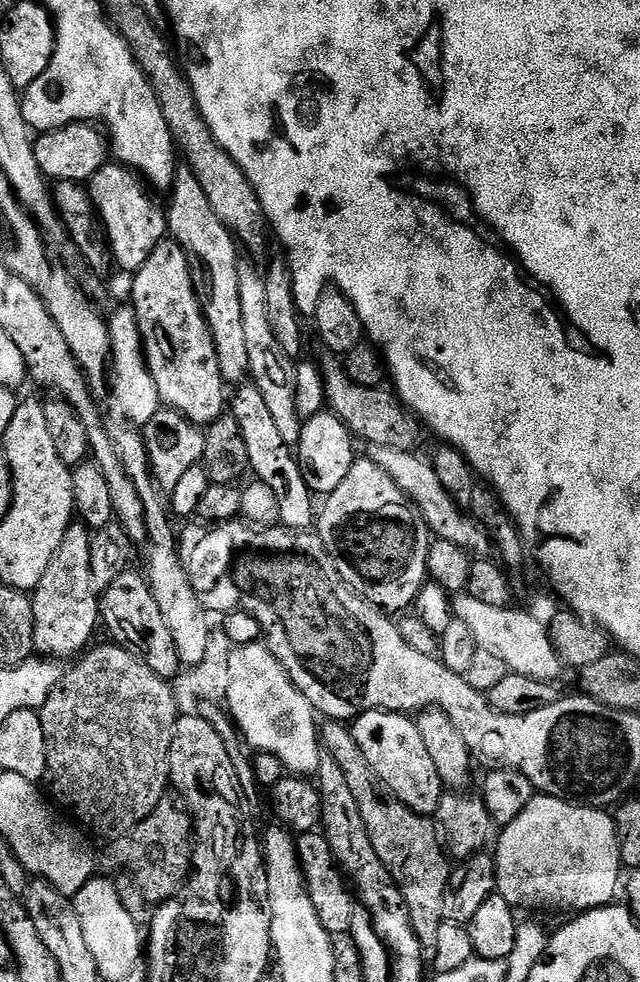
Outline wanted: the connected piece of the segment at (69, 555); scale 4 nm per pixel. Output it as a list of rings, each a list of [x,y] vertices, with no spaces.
[[[79,522],[68,525],[62,546],[54,554],[42,582],[31,593],[34,610],[34,649],[41,657],[57,662],[79,657],[93,643],[96,624],[101,623],[100,601],[97,589],[92,586],[90,574],[89,529]]]

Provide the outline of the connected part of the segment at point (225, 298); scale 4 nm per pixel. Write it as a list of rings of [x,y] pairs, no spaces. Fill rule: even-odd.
[[[187,168],[176,169],[176,177],[170,189],[172,201],[166,204],[168,236],[188,256],[196,298],[208,323],[214,346],[218,352],[218,370],[225,385],[239,386],[249,379],[250,353],[246,350],[246,333],[242,327],[242,298],[238,298],[238,270],[241,261],[236,260],[238,245],[232,232],[214,214],[198,178]]]

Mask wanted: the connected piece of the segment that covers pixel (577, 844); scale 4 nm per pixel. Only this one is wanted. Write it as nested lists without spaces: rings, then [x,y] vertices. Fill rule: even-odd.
[[[543,794],[533,795],[532,801],[526,806],[526,810],[522,810],[522,814],[518,814],[518,818],[514,818],[514,822],[503,825],[500,841],[496,844],[494,855],[496,857],[496,891],[502,898],[506,898],[506,902],[510,902],[513,908],[523,910],[523,908],[549,908],[552,912],[572,912],[568,914],[583,914],[589,912],[591,908],[609,907],[617,899],[616,887],[621,887],[622,872],[620,876],[620,868],[622,869],[622,861],[620,859],[620,838],[616,835],[615,819],[607,811],[598,808],[585,808],[579,804],[567,804],[564,800],[559,800],[553,796],[545,796]]]

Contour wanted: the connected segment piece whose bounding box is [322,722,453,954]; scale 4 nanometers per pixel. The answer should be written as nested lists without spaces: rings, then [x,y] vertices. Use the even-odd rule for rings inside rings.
[[[328,722],[325,725],[322,728],[323,747],[332,755],[334,762],[342,766],[346,783],[354,798],[358,798],[358,810],[362,810],[362,822],[366,822],[374,854],[378,854],[382,866],[386,866],[392,875],[392,881],[398,890],[402,890],[414,934],[418,934],[418,942],[424,947],[425,953],[430,954],[438,939],[438,926],[446,923],[444,899],[453,869],[441,833],[431,819],[419,816],[401,800],[397,800],[395,794],[384,785],[382,778],[370,770],[370,762],[366,762],[362,750],[358,750],[358,742],[353,738],[351,727],[347,723]]]

